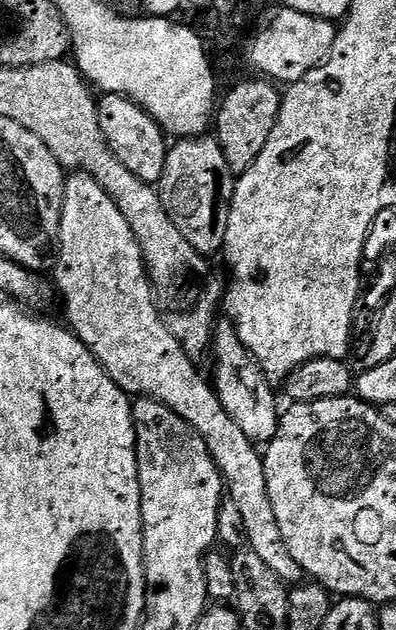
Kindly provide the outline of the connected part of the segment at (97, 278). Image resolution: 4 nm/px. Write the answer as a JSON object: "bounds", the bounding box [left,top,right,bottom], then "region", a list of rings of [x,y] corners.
{"bounds":[55,172,306,583],"region":[[[73,172],[66,177],[65,191],[63,192],[63,212],[61,213],[61,241],[55,263],[56,274],[57,290],[65,297],[65,314],[69,317],[69,322],[67,321],[68,329],[77,335],[78,340],[93,353],[98,364],[111,376],[111,380],[115,380],[115,384],[119,384],[119,388],[126,394],[154,398],[159,404],[171,408],[171,412],[175,412],[175,416],[187,420],[187,424],[191,424],[195,428],[195,432],[199,432],[199,436],[203,436],[203,444],[207,444],[209,454],[215,460],[218,472],[221,473],[221,480],[224,489],[227,491],[228,501],[234,502],[243,516],[243,525],[247,527],[245,540],[248,549],[253,550],[255,556],[259,556],[259,560],[263,560],[263,564],[267,564],[267,568],[271,568],[271,572],[275,572],[275,576],[279,576],[285,583],[300,583],[306,577],[306,572],[303,568],[299,568],[299,564],[295,564],[295,556],[291,556],[287,544],[283,544],[283,532],[279,532],[279,520],[275,520],[275,508],[271,508],[271,496],[267,496],[267,472],[265,471],[265,459],[262,451],[258,449],[254,442],[247,440],[247,436],[243,436],[243,431],[239,429],[239,424],[235,424],[235,420],[231,420],[231,416],[227,416],[227,408],[223,408],[210,379],[206,375],[204,378],[197,371],[198,363],[189,358],[185,349],[179,344],[179,340],[175,340],[175,336],[171,336],[171,332],[167,332],[167,324],[163,324],[157,306],[153,303],[153,287],[149,284],[149,273],[145,270],[145,261],[141,255],[139,244],[135,240],[135,232],[131,232],[131,224],[127,224],[127,216],[123,216],[123,212],[119,212],[115,200],[111,200],[111,196],[107,196],[105,189],[90,174]]]}

